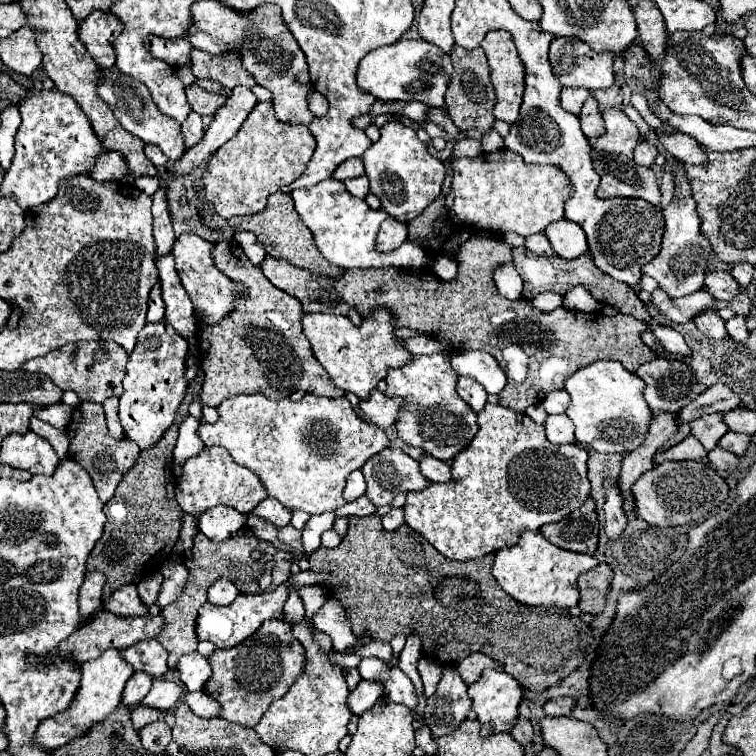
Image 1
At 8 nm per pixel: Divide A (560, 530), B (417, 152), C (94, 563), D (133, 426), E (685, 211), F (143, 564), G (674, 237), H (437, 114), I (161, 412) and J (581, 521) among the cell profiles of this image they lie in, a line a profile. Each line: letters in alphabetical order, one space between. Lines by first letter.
A J
B
C F
D I
E G
H

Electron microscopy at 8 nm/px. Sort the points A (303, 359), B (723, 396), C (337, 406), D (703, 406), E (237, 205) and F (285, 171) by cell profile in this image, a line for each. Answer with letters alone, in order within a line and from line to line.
A
B D
C
E F

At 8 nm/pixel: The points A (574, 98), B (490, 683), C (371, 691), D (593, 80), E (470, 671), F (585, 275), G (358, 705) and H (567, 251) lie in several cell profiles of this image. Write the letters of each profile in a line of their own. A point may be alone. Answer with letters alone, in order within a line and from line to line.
A
B
C G
D
E
F
H

